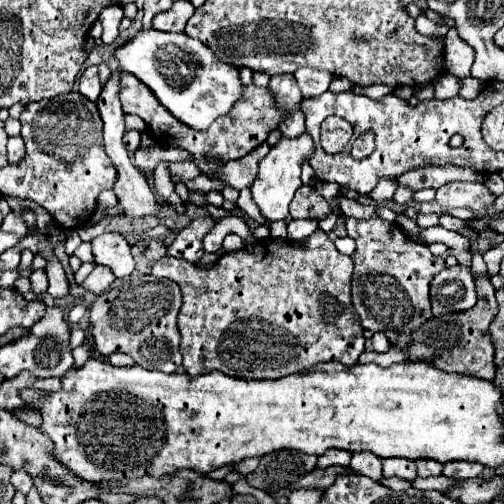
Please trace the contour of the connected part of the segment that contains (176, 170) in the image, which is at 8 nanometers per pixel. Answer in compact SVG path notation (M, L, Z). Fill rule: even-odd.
M185 160L185 162L171 162L169 164L169 174L193 180L193 178L199 176L199 168L193 162L189 162L189 160Z

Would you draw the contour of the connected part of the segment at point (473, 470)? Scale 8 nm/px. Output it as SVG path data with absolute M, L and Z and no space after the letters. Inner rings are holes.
M447 462L443 464L443 474L449 478L457 480L467 480L467 478L477 478L483 472L485 466L475 464L475 462Z

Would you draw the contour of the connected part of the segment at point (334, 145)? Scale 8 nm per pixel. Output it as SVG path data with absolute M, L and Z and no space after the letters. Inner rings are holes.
M329 116L321 124L321 146L329 154L337 154L339 150L343 150L347 146L347 142L351 140L351 134L353 134L353 128L347 120Z

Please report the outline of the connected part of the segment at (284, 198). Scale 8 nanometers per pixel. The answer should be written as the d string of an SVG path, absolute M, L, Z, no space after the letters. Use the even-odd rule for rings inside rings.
M303 132L303 136L297 136L295 140L281 138L279 150L269 150L269 154L259 162L259 174L251 184L253 200L257 202L263 216L273 220L285 220L289 216L289 204L293 200L293 194L301 186L301 164L307 162L313 156L313 140L309 132Z

